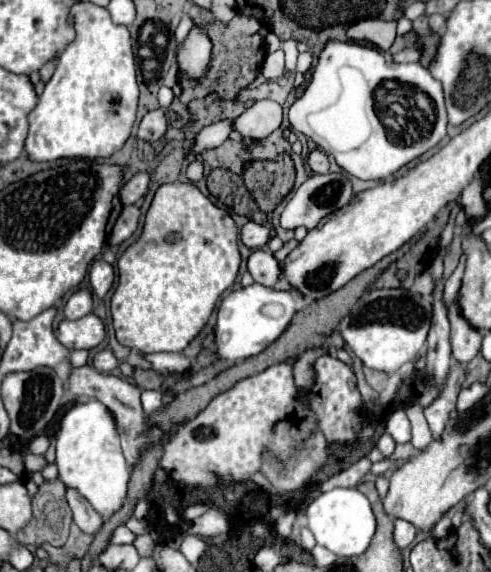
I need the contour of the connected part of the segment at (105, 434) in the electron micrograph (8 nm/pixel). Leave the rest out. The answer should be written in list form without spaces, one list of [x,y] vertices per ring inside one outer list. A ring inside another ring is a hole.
[[[79,402],[63,416],[57,436],[57,468],[61,482],[67,488],[77,490],[101,514],[101,518],[107,520],[121,510],[127,498],[131,470],[121,452],[115,420],[101,402]]]

